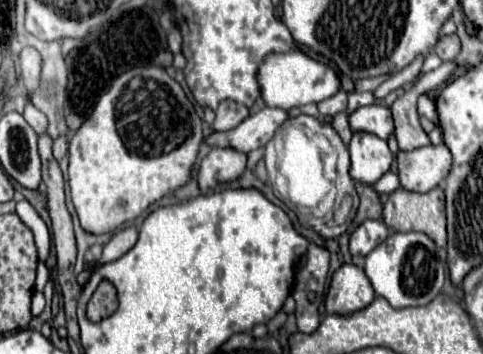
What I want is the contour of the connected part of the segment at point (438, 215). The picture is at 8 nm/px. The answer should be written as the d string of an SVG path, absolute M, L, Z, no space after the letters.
M442 187L430 193L396 189L384 203L384 223L392 231L426 233L438 247L446 247L446 211Z

